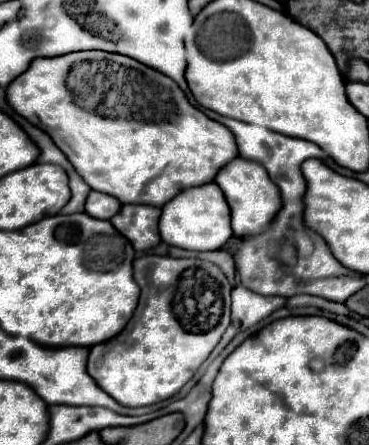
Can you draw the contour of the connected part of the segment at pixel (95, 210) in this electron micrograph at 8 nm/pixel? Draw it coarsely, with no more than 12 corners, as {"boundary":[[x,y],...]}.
{"boundary":[[91,190],[85,212],[93,218],[111,220],[121,202],[109,194]]}

